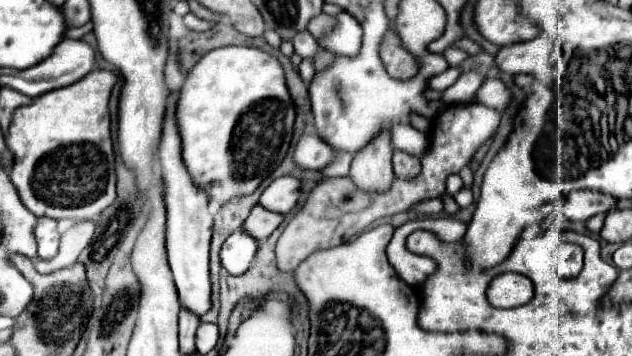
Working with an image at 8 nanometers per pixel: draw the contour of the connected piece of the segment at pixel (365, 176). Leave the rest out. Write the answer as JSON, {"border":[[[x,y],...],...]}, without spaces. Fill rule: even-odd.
{"border":[[[380,131],[366,147],[362,147],[350,167],[352,181],[362,191],[384,191],[392,183],[392,143],[390,131]]]}

